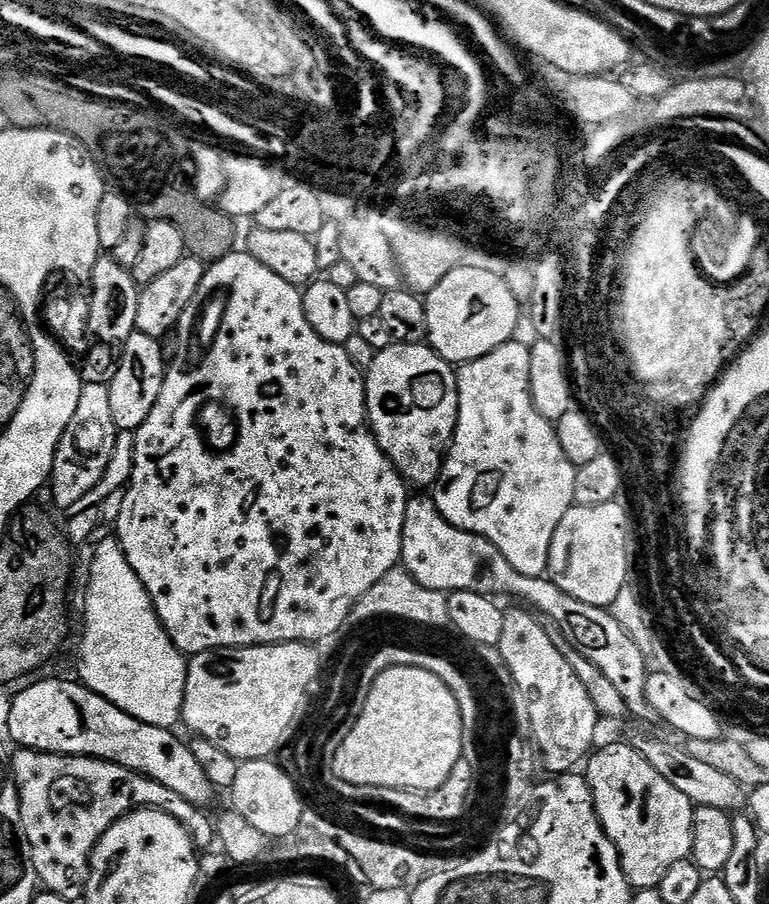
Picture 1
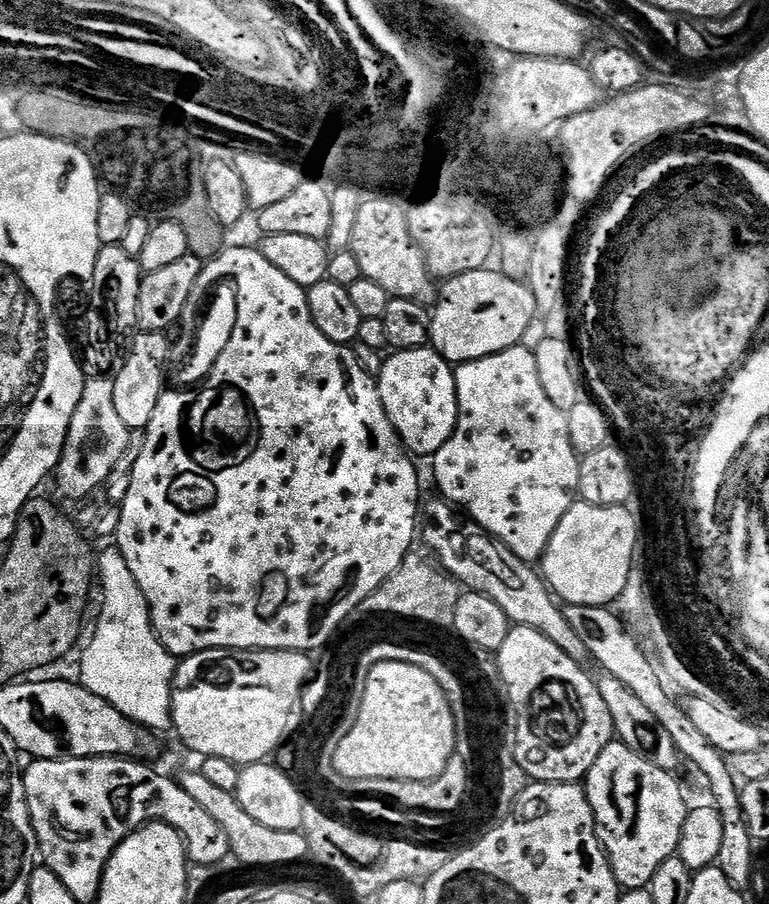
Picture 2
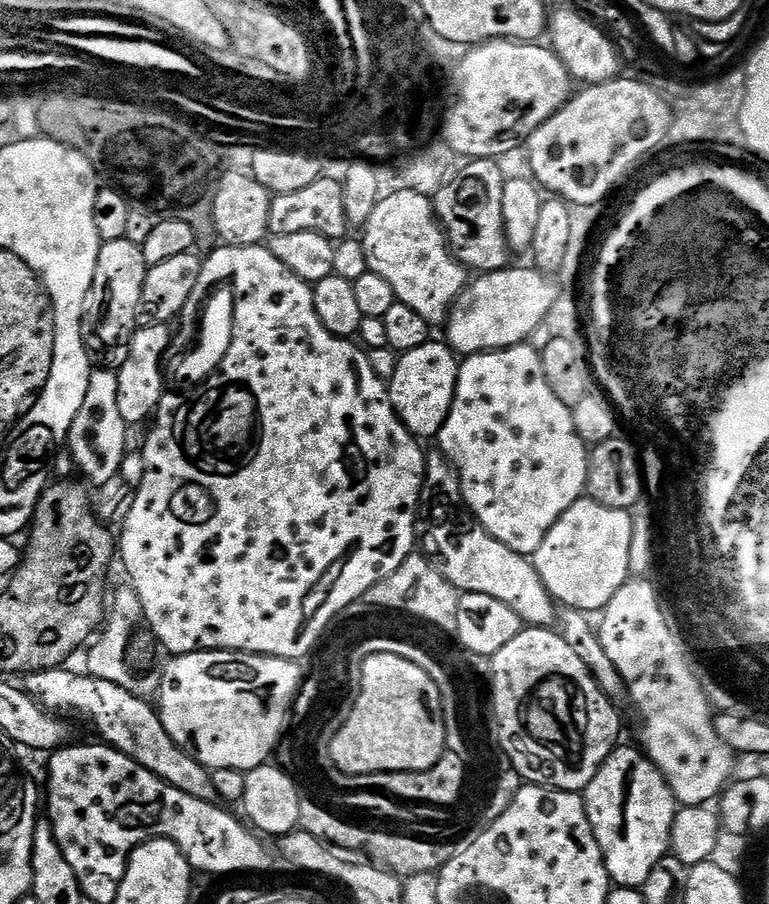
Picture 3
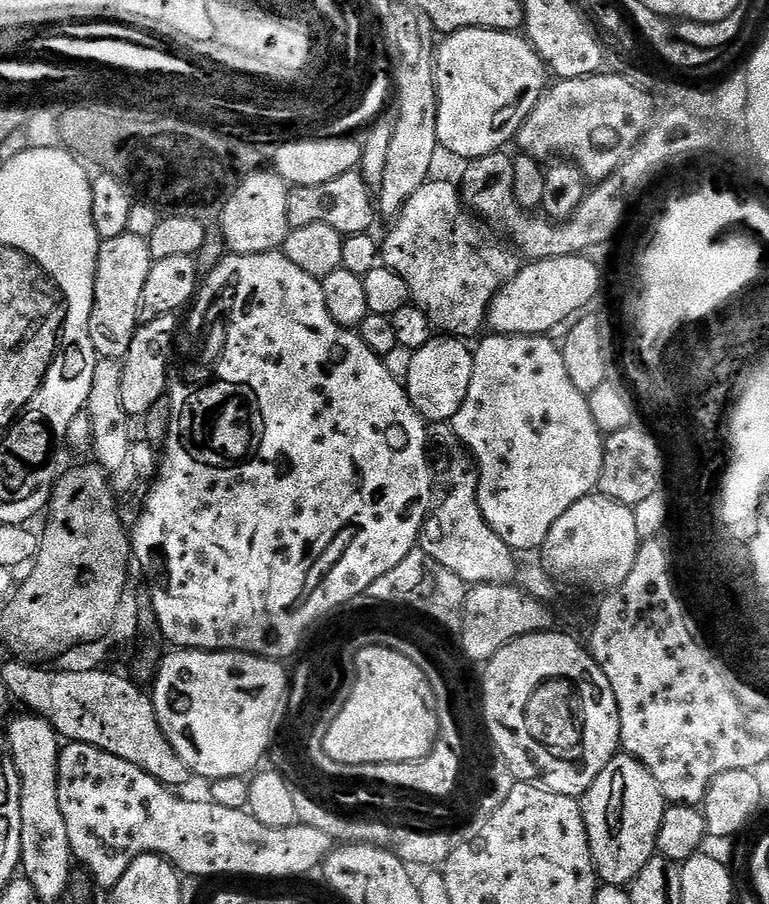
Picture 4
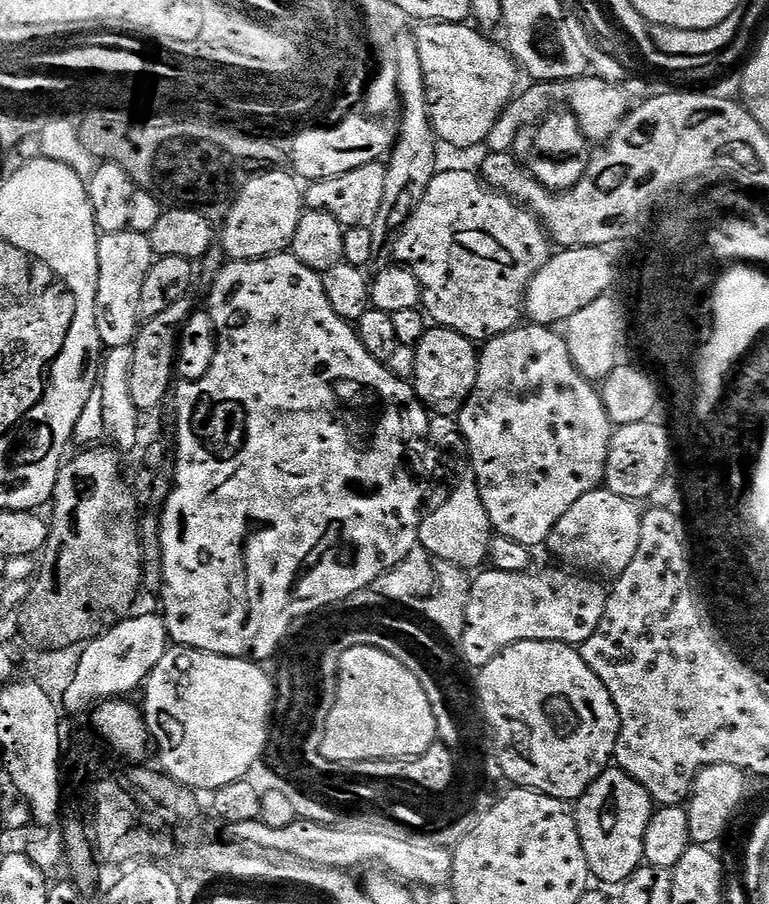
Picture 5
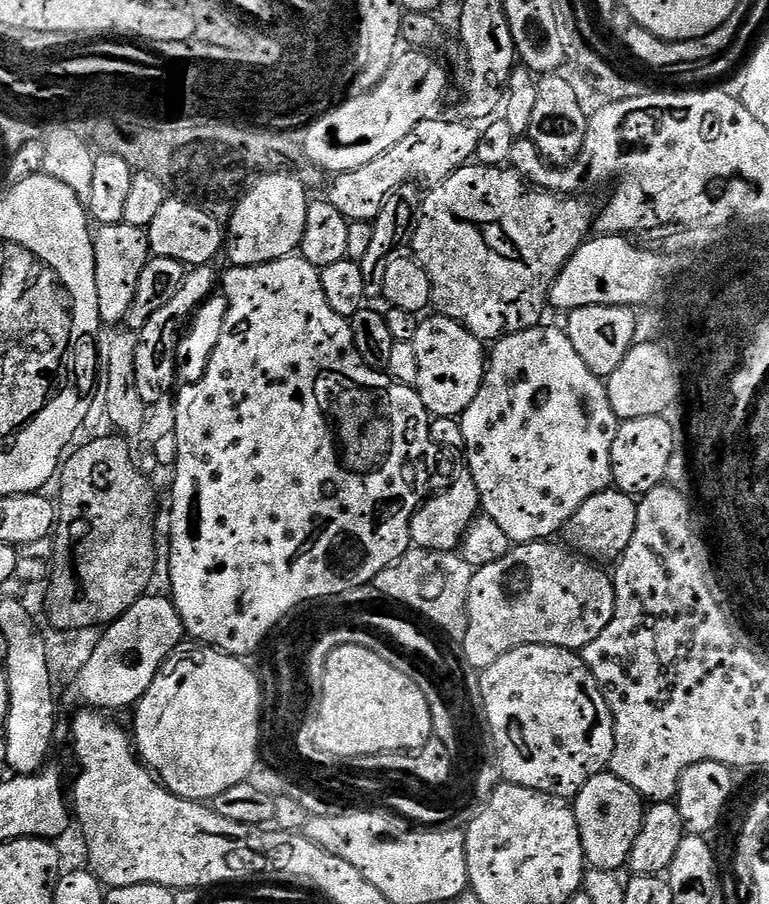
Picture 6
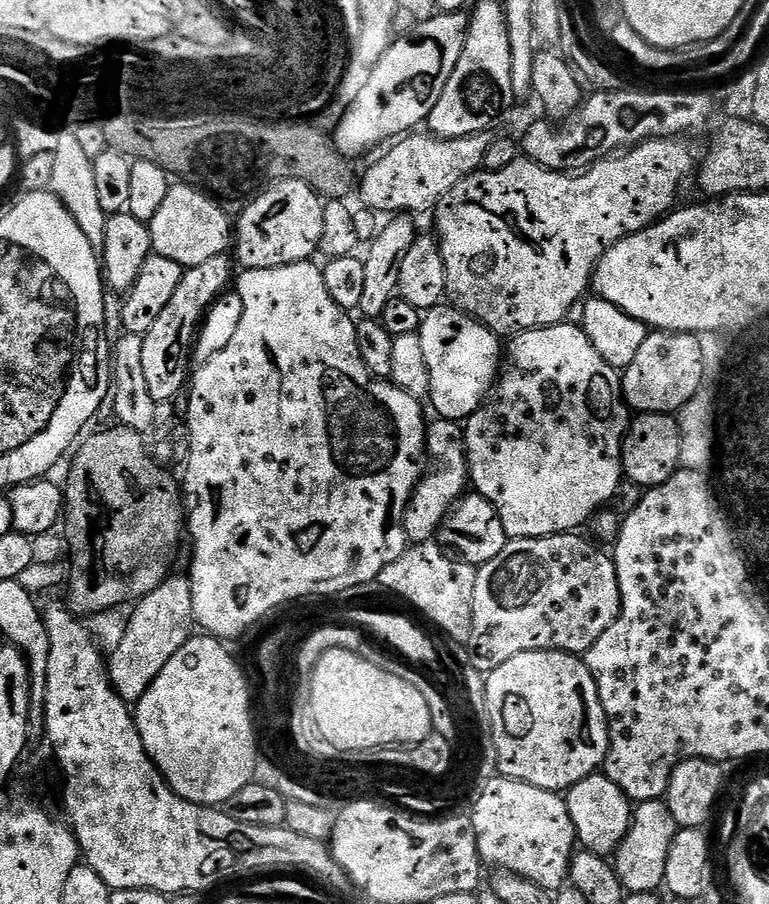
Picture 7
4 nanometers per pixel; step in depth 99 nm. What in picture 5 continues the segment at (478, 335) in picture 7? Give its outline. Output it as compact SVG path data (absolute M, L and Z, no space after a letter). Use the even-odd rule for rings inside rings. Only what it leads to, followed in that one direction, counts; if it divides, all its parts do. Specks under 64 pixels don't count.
M429 327L416 349L416 374L414 387L417 396L425 405L436 404L440 414L456 414L464 406L464 401L474 390L478 378L478 348L473 341L449 328Z

